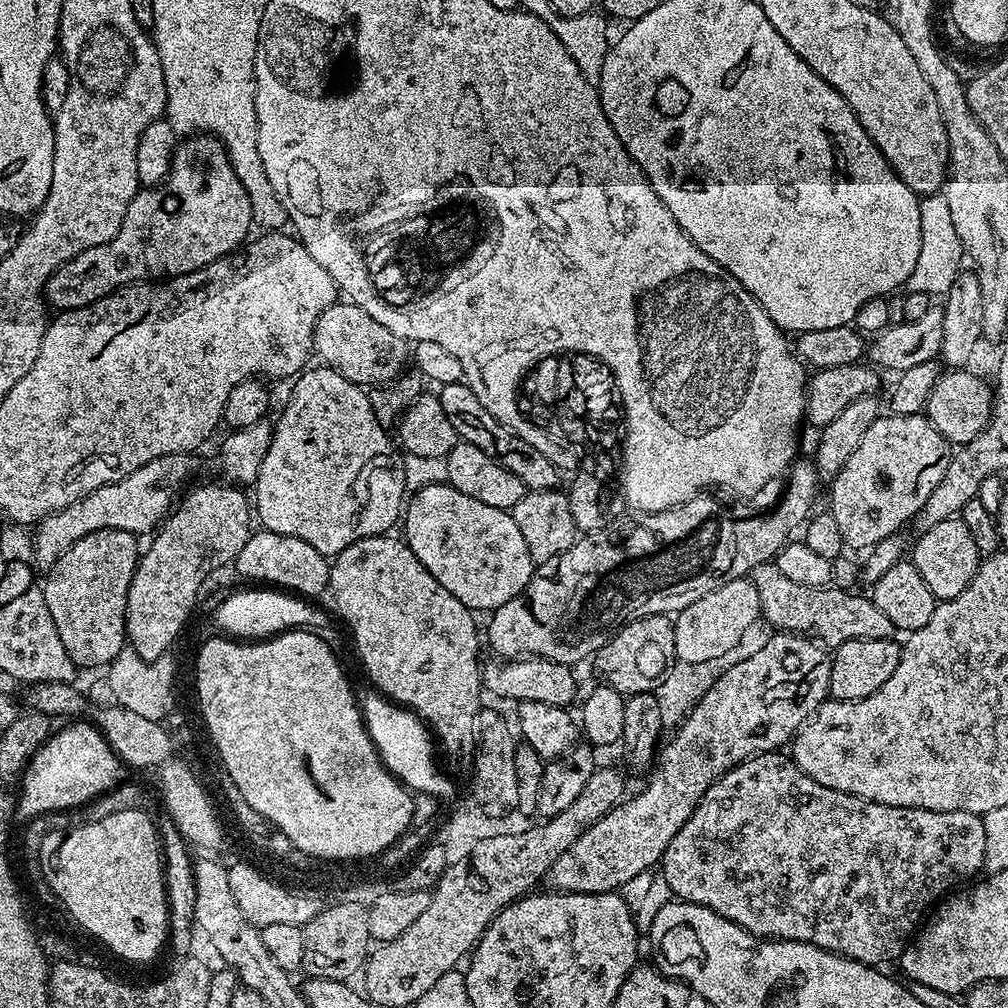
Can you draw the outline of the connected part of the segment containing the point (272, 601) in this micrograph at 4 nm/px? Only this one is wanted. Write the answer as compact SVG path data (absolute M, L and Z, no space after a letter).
M257 588L258 590L242 590L226 597L218 606L214 616L217 626L225 635L233 639L254 642L258 639L271 639L286 631L299 628L322 630L327 616L311 601L303 597L286 593L274 588Z

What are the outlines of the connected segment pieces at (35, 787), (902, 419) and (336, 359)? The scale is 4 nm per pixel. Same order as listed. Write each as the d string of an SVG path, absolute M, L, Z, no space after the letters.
M68 722L64 729L53 731L47 742L39 748L30 758L30 762L24 768L24 774L20 777L18 791L20 801L15 801L14 816L27 822L35 816L44 816L47 812L67 812L70 808L83 808L86 802L90 802L95 796L103 792L111 792L125 779L125 765L122 763L116 751L108 745L108 739L103 731L97 728L95 723L76 724L80 722Z
M881 414L874 422L874 426L866 430L858 450L850 454L850 462L846 462L846 466L830 484L832 488L830 510L838 522L838 527L842 529L845 545L849 549L870 550L878 542L882 542L882 538L897 535L901 531L900 527L907 520L908 523L915 521L922 506L930 498L930 494L934 494L934 486L942 482L942 474L946 474L950 466L953 451L953 445L949 444L945 436L929 422L927 415Z
M337 302L324 311L318 326L314 326L312 347L327 367L361 386L391 384L410 364L409 341L394 334L394 330L386 330L382 322L370 318L366 310L351 302Z

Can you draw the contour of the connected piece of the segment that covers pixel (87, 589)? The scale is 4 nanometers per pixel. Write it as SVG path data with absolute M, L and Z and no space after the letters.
M98 530L94 534L86 534L86 538L82 538L78 542L74 542L74 546L70 546L70 550L66 550L66 554L62 554L62 558L58 558L58 562L47 569L46 576L48 581L42 584L44 589L44 601L46 606L50 606L50 618L54 618L54 626L58 626L58 638L62 638L62 646L66 646L66 654L70 654L72 661L81 669L84 668L100 668L111 664L113 658L126 647L126 629L124 627L124 619L126 618L126 608L128 606L128 591L130 590L130 582L134 578L134 570L138 559L138 548L136 552L137 537L132 536L129 532L122 530Z

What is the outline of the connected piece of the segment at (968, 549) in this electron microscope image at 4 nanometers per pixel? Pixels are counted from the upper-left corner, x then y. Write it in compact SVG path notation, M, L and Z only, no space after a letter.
M953 518L938 522L938 526L930 526L930 530L920 532L917 537L916 545L910 548L910 559L918 574L922 574L926 586L930 586L937 601L958 598L958 594L970 586L982 563L978 546L974 546L974 534L970 534L970 526L966 526L962 518Z

